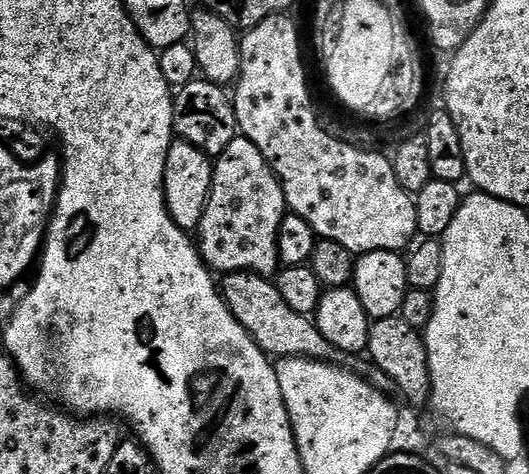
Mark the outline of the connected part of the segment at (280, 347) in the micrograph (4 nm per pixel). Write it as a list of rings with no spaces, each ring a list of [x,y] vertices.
[[[227,272],[220,277],[219,287],[231,314],[235,314],[243,330],[251,334],[253,341],[264,350],[266,356],[305,356],[309,360],[323,360],[326,364],[338,366],[346,363],[346,352],[331,346],[331,342],[327,342],[327,338],[319,334],[313,316],[304,316],[291,310],[291,306],[287,306],[286,300],[280,296],[276,283],[270,277],[254,272]]]

